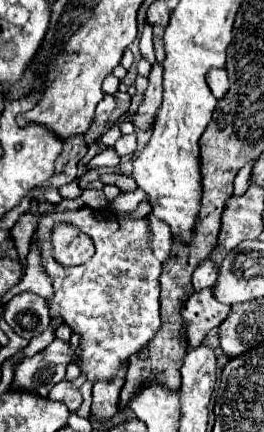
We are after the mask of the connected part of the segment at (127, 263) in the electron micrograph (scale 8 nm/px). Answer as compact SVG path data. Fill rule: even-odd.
M83 207L83 209L77 209L77 211L63 211L63 213L45 215L45 217L39 221L39 227L37 227L37 231L35 231L35 235L39 237L39 245L41 245L43 265L45 265L47 273L49 273L51 281L53 281L53 291L55 291L53 299L49 301L49 311L51 311L51 315L61 315L63 321L65 321L75 333L81 335L81 345L79 345L79 349L81 349L81 369L85 371L85 377L87 377L87 379L109 379L109 377L113 377L113 373L117 373L117 369L121 367L121 361L127 361L133 353L137 353L137 349L143 349L143 347L147 345L147 341L151 341L151 337L155 337L157 329L161 327L161 321L159 321L159 281L157 281L157 277L161 275L161 261L157 261L157 259L153 257L151 249L149 249L151 237L149 237L147 219L135 219L135 221L133 221L133 219L127 219L127 215L129 215L129 213L121 213L121 211L115 211L115 209L111 209L111 211L93 211L93 209ZM57 223L71 223L71 225L75 225L81 233L89 235L89 237L93 239L93 245L95 245L95 255L93 255L89 261L85 261L85 263L81 263L81 265L77 265L77 267L63 267L63 265L59 265L59 263L53 259L53 245L51 245L51 233L53 233L53 227L55 227Z

